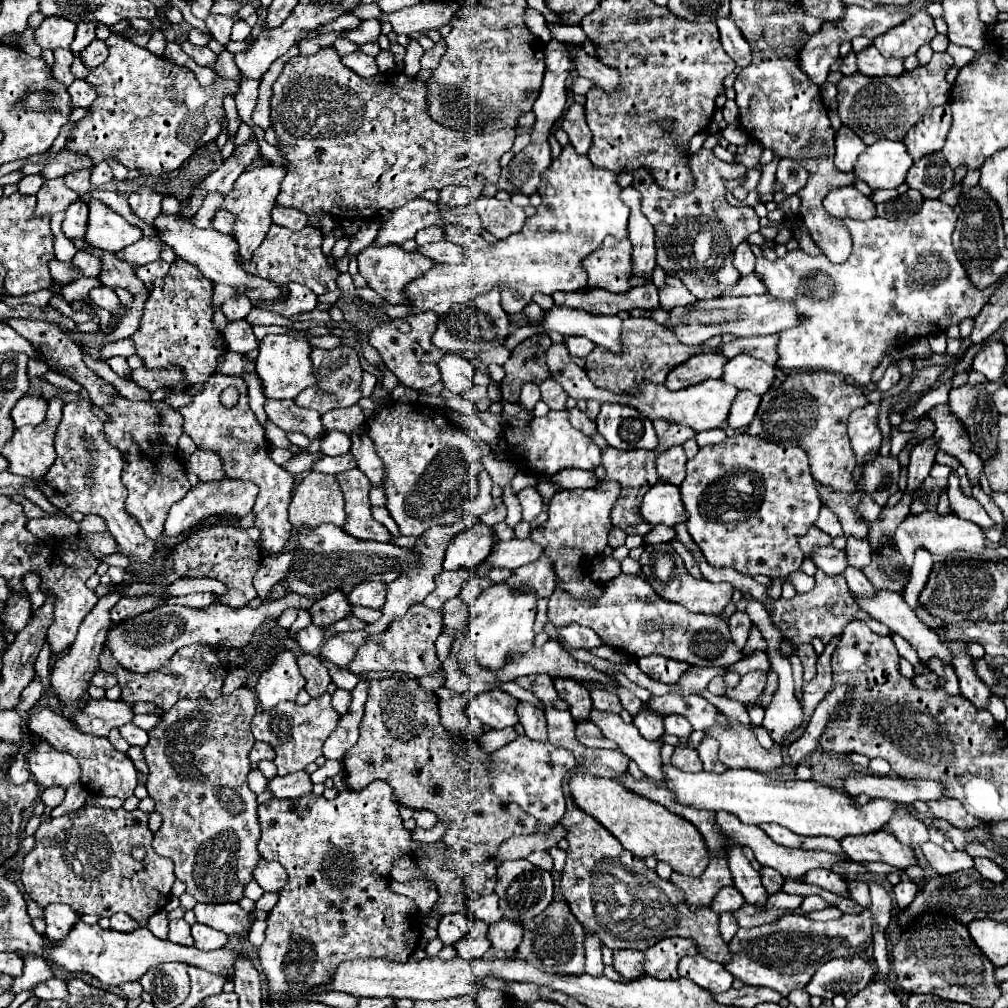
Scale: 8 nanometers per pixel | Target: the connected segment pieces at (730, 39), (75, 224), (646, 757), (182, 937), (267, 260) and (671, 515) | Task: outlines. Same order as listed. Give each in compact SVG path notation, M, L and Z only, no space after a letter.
M731 16L721 18L721 20L717 20L717 26L719 26L721 44L723 44L725 52L733 58L733 62L735 62L739 68L749 66L749 64L751 64L751 50L749 50L747 40L743 38L741 30L735 26L733 18L731 18Z
M75 200L67 210L65 210L65 218L63 218L63 234L69 240L81 238L85 240L85 220L89 216L89 208L85 204L85 200Z
M591 712L589 720L599 726L605 738L619 744L625 756L637 762L639 770L649 778L661 782L663 780L663 762L661 762L661 746L663 742L645 740L633 724L627 724L619 714L617 716L601 716L599 712Z
M179 918L179 920L169 920L169 940L181 946L193 946L193 936L191 936L191 926Z
M273 224L267 238L253 254L251 264L245 264L245 260L241 260L241 266L251 276L261 276L265 280L273 280L275 284L289 284L289 282L303 284L317 296L329 290L337 290L335 278L339 276L339 272L327 264L325 254L321 252L321 230L311 232L309 226L305 226L305 230L301 232L289 232L287 228L277 228L277 224Z
M655 484L643 498L641 506L643 520L657 526L675 526L679 522L687 522L687 510L681 500L679 486L673 484Z

